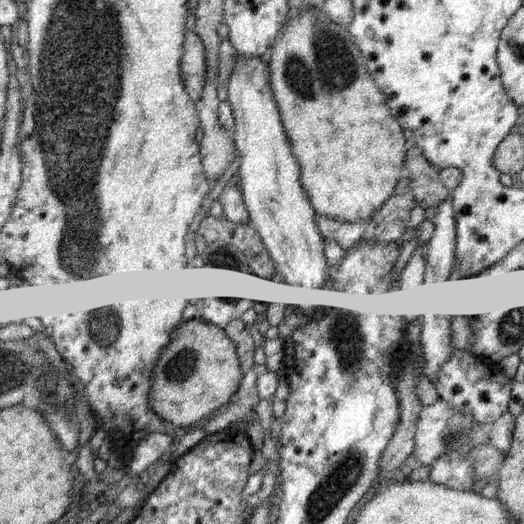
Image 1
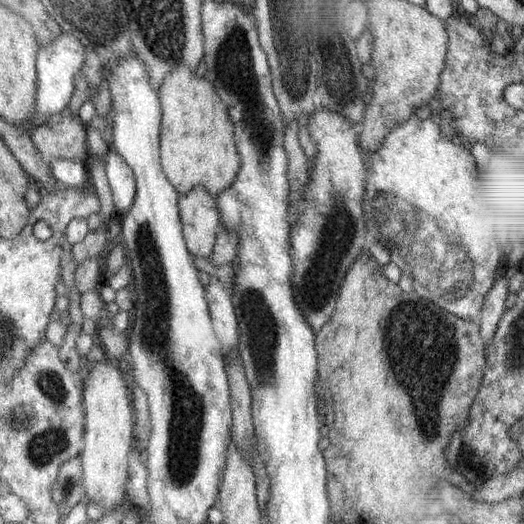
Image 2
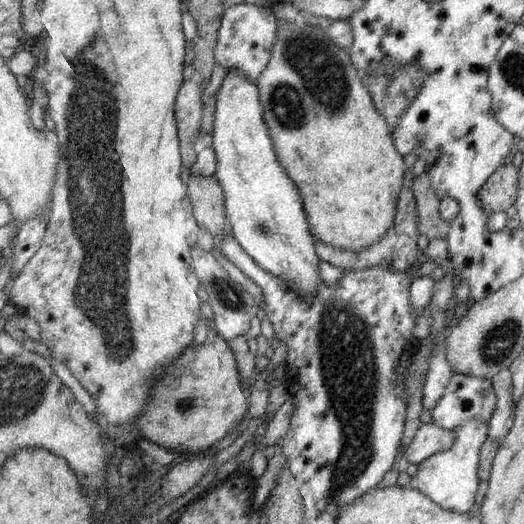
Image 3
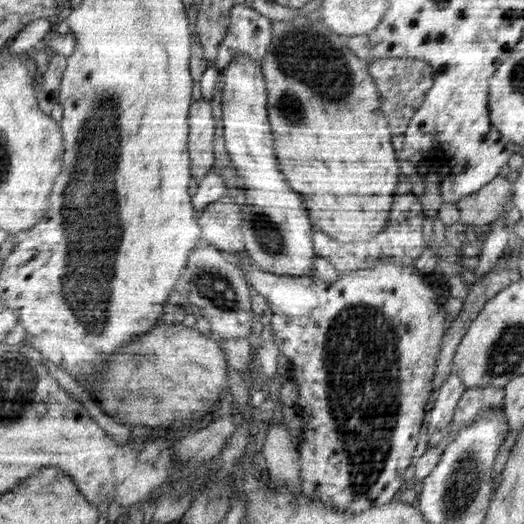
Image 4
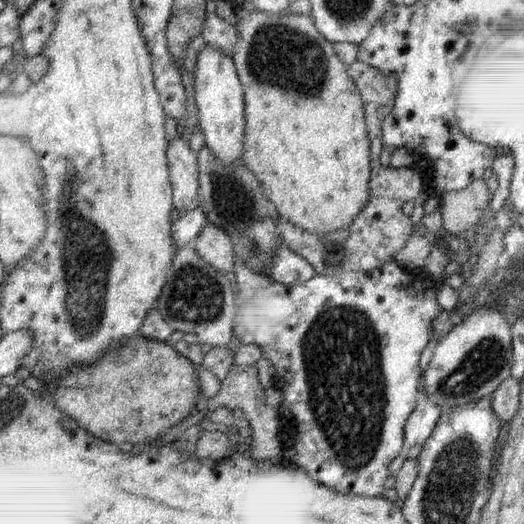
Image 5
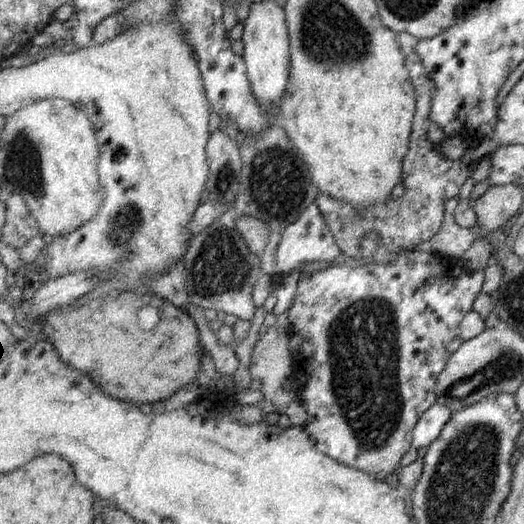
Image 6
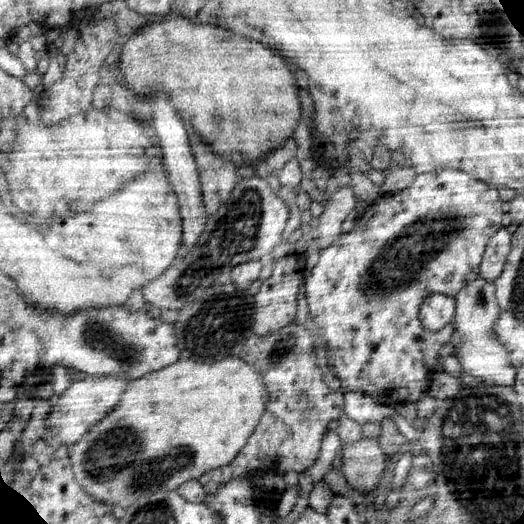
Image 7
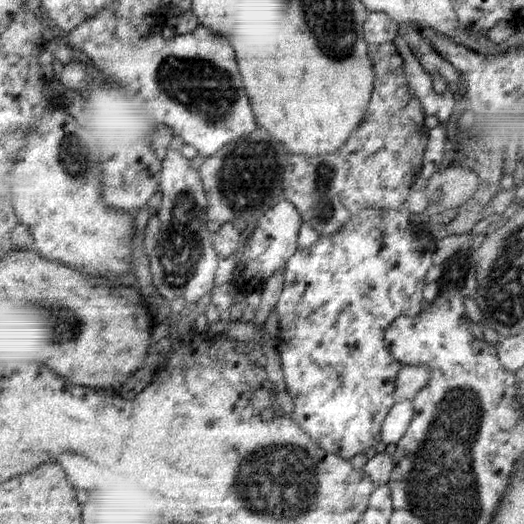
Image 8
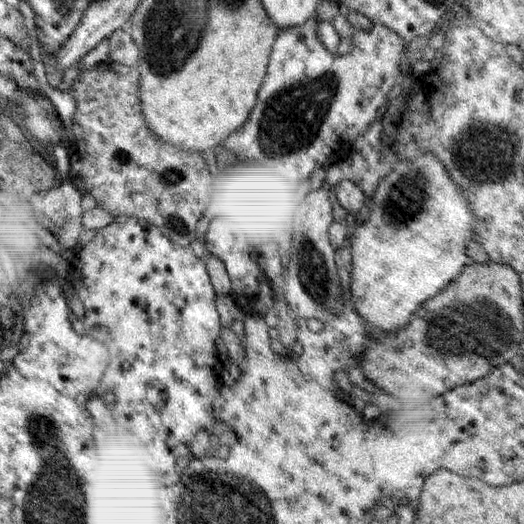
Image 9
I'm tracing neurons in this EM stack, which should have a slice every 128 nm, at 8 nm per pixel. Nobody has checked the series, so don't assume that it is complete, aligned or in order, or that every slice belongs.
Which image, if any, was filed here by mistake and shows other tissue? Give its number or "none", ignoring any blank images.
2

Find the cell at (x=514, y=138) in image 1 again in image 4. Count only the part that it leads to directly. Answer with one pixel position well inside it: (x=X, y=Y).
(x=480, y=210)

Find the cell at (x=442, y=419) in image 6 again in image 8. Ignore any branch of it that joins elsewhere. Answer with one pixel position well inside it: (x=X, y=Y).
(x=402, y=414)

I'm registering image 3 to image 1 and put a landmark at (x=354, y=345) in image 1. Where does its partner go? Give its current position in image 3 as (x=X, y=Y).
(x=351, y=363)

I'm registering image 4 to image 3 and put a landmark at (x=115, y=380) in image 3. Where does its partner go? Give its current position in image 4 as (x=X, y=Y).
(x=96, y=373)

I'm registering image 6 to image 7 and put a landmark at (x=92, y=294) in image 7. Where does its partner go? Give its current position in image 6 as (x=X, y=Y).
(x=181, y=104)

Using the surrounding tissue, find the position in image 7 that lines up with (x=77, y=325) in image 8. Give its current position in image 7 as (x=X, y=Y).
(x=211, y=81)

